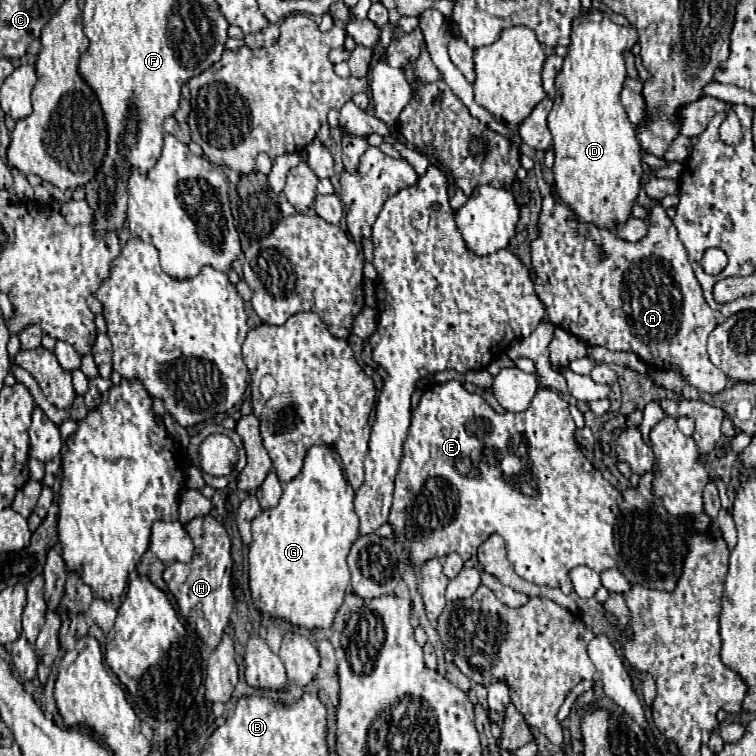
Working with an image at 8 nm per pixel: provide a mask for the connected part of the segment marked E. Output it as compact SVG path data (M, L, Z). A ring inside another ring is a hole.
M447 381L447 383L437 383L423 391L421 401L417 409L413 411L411 417L411 429L409 437L405 441L403 449L403 461L399 467L399 473L395 477L395 493L393 493L393 507L389 513L389 525L393 529L395 543L401 545L401 551L409 557L409 561L415 567L421 567L429 559L445 559L449 553L461 555L463 561L469 557L477 555L477 547L493 533L499 533L507 541L507 559L515 567L515 573L523 577L529 583L535 585L547 585L547 587L563 587L569 583L569 571L577 565L587 565L595 571L605 571L617 565L617 551L613 545L613 525L617 517L617 499L613 497L613 485L603 479L601 471L595 469L589 459L581 453L577 441L575 441L575 421L569 415L567 401L559 391L553 389L539 389L537 395L533 397L531 405L523 413L497 413L491 409L491 405L479 395L479 393L469 393L461 381ZM511 439L521 439L521 453L517 453L511 445Z

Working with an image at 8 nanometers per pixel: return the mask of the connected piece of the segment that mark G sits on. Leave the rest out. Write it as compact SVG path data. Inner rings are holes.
M311 447L303 471L283 485L279 505L265 509L253 521L249 591L259 613L309 631L331 627L351 579L347 555L359 537L353 497L355 491L345 479L337 451L333 447Z

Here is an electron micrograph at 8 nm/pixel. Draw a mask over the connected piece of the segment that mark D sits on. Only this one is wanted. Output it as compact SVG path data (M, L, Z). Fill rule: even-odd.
M599 11L581 13L581 17L573 21L569 55L565 57L563 69L557 75L555 81L557 97L553 109L547 115L549 131L553 135L553 151L555 151L555 165L553 165L555 191L559 193L561 201L569 205L579 223L595 225L597 229L613 231L617 225L623 225L631 217L635 199L641 189L641 177L643 177L641 147L635 135L635 127L631 125L625 107L619 101L623 79L627 75L623 51L631 49L635 41L637 41L635 27L627 29L615 25Z

